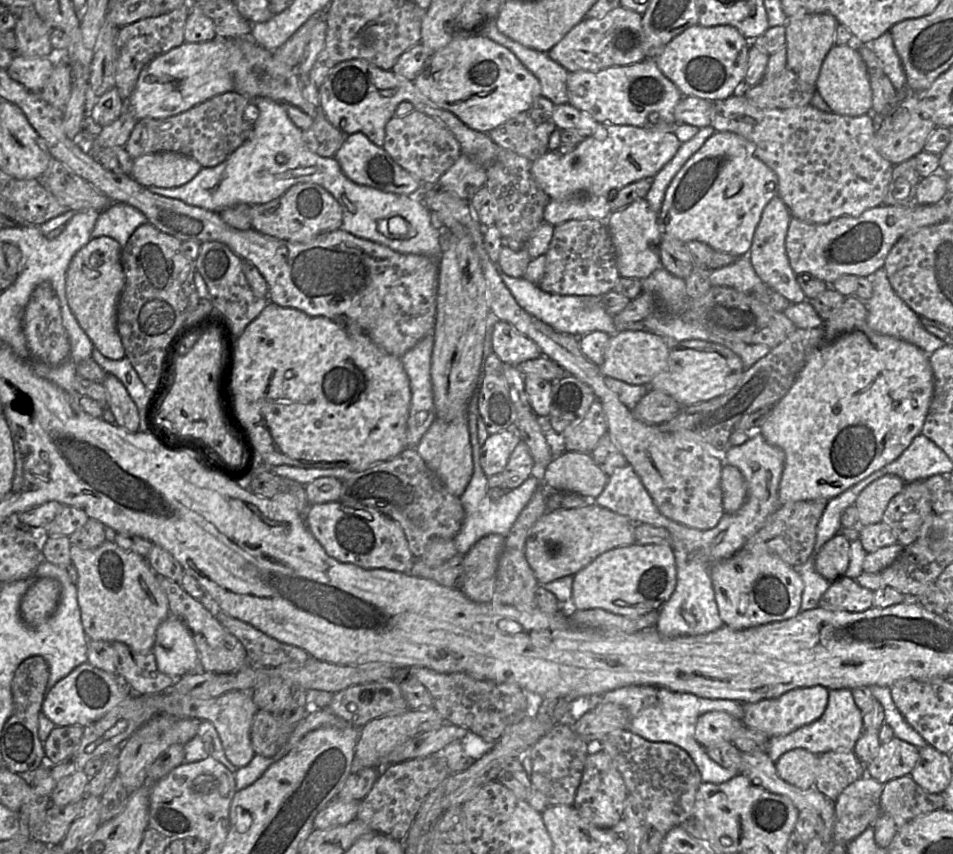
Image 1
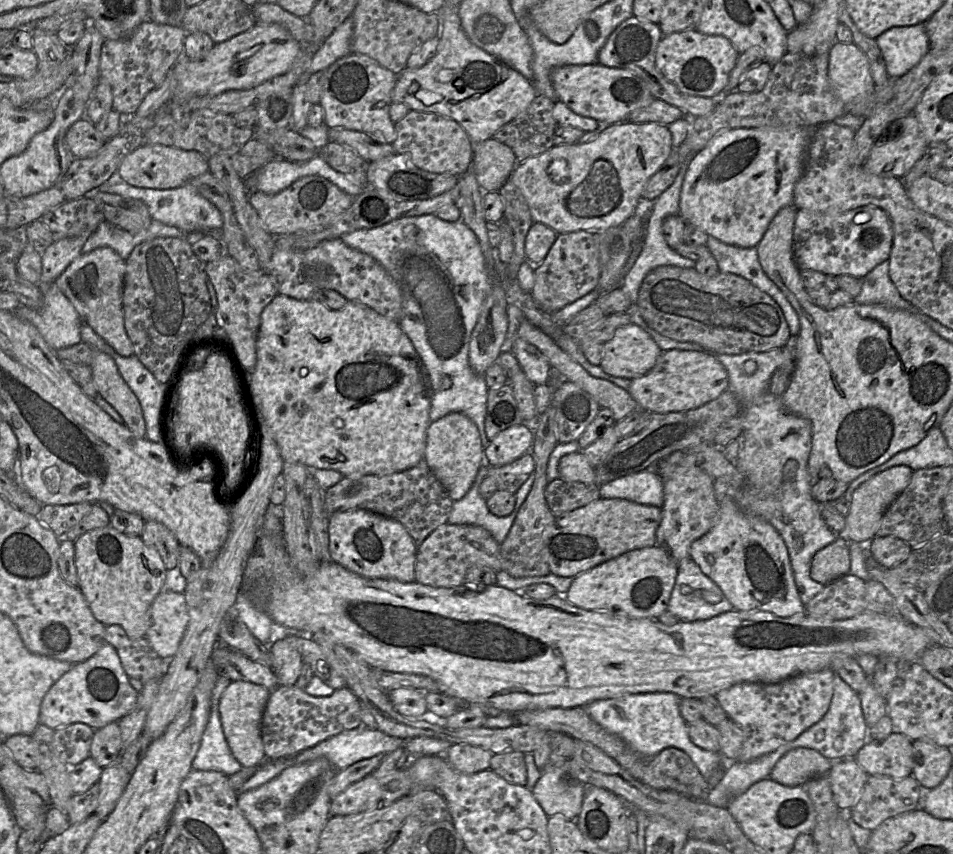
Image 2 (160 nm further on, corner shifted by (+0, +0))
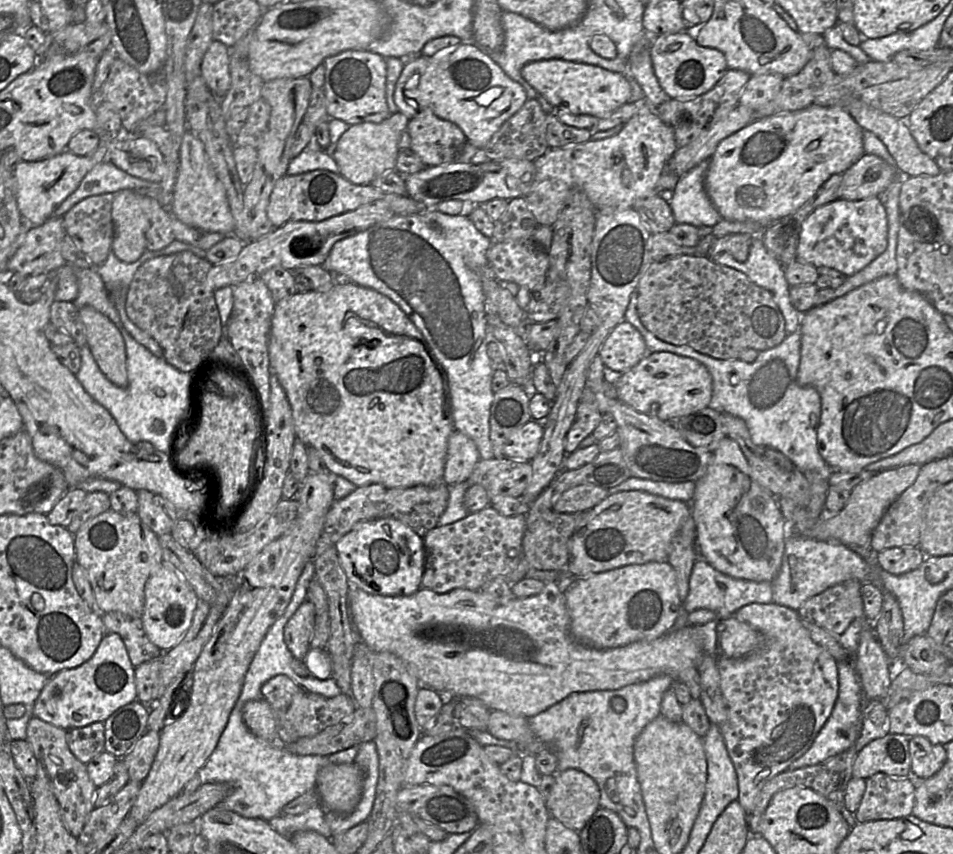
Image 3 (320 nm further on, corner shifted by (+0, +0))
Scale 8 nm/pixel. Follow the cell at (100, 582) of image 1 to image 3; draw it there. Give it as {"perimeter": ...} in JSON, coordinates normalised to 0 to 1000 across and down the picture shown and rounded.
{"perimeter":[[[114,596],[89,611],[78,626],[79,657],[87,665],[100,703],[108,718],[126,717],[148,725],[151,713],[151,689],[156,676],[170,663],[166,628],[146,607],[144,601],[126,602]]]}

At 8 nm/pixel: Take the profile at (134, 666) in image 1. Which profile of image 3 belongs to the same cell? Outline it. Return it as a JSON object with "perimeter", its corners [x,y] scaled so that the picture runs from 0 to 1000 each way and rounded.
{"perimeter":[[[126,717],[109,718],[107,724],[110,741],[123,741],[127,746],[140,781],[169,770],[171,763],[156,749],[148,725]]]}

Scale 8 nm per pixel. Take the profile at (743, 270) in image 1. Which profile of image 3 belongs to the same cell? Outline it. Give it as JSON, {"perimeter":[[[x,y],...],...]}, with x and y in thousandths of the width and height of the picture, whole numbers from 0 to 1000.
{"perimeter":[[[799,276],[789,278],[786,299],[781,307],[771,304],[762,295],[747,304],[782,321],[787,329],[807,341],[821,365],[826,391],[838,385],[841,368],[830,355],[829,334],[823,321],[824,313],[807,297]]]}

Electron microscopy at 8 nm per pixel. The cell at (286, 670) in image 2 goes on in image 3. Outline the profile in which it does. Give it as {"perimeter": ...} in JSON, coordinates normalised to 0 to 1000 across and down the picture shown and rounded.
{"perimeter":[[[321,701],[299,732],[298,752],[311,773],[319,773],[323,765],[331,721],[331,710]]]}

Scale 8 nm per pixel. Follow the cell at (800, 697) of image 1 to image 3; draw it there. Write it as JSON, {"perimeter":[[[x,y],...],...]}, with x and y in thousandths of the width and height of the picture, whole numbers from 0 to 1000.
{"perimeter":[[[788,706],[774,713],[770,721],[773,726],[786,731],[799,742],[797,755],[789,765],[775,770],[754,770],[752,776],[756,790],[756,806],[763,826],[763,842],[754,854],[772,903],[774,916],[773,938],[782,950],[784,963],[784,956],[787,953],[791,937],[801,919],[811,909],[828,902],[829,896],[851,875],[857,859],[870,841],[879,815],[879,785],[878,774],[851,748],[848,738],[843,732],[842,725],[835,714],[813,706]]]}

